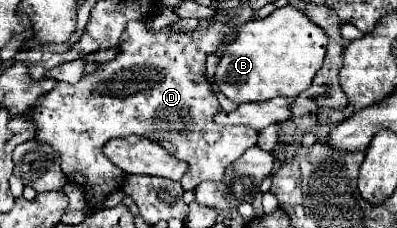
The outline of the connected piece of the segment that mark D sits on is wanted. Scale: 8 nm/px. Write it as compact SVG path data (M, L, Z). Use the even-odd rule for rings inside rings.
M129 22L119 46L119 56L101 64L97 74L87 74L79 84L57 82L57 86L43 94L37 106L25 114L27 122L37 126L35 140L49 144L61 156L63 174L79 184L87 194L87 208L99 210L105 206L105 200L111 192L119 190L127 178L127 174L105 158L103 146L111 138L137 134L149 140L157 140L163 144L173 156L185 160L189 164L187 172L181 178L183 190L193 190L197 184L205 180L221 180L225 166L235 162L247 148L257 144L257 130L247 126L217 126L213 122L213 114L219 110L219 102L211 92L209 80L205 76L205 58L209 54L219 52L223 38L227 34L227 26L223 22L215 22L207 30L193 30L189 34L177 34L163 28L161 32L151 32L143 22Z

